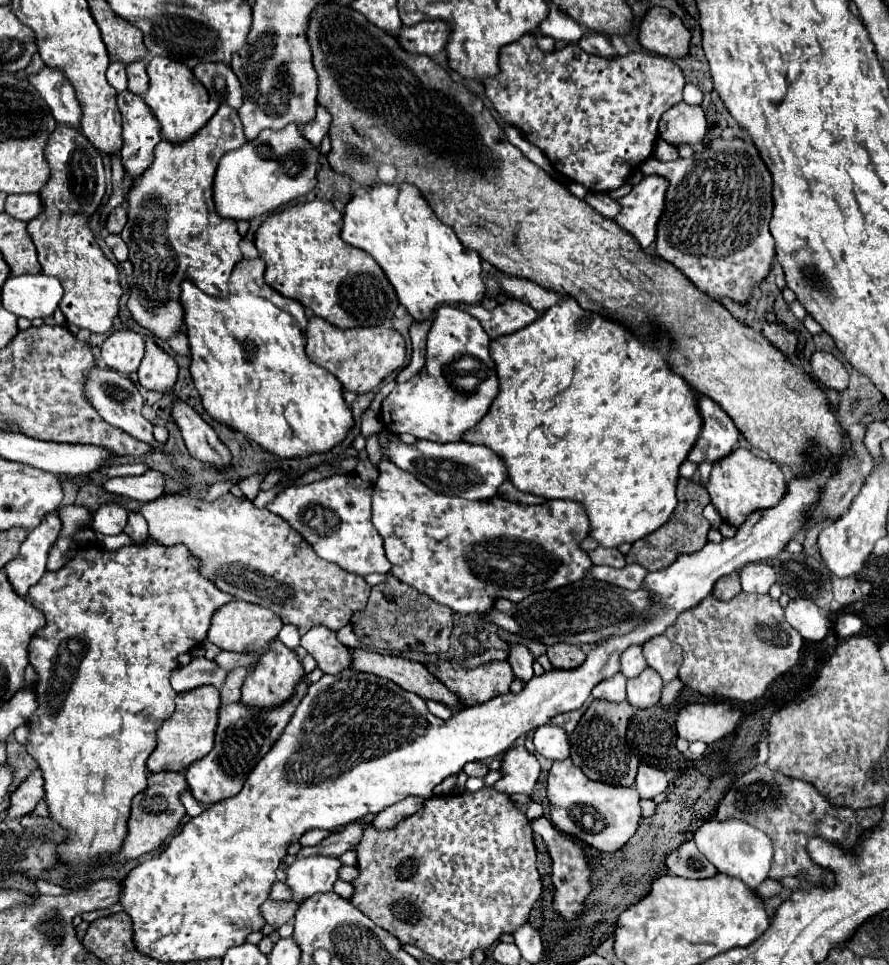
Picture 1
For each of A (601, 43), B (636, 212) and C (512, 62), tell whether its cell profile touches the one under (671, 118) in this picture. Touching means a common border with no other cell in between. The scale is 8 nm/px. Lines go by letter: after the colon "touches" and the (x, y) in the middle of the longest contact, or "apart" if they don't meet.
A: apart
B: apart
C: touches (663, 114)

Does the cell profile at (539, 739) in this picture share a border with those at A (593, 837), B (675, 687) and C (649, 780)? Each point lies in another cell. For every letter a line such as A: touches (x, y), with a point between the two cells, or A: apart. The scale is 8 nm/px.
A: touches (561, 760)
B: apart
C: apart

